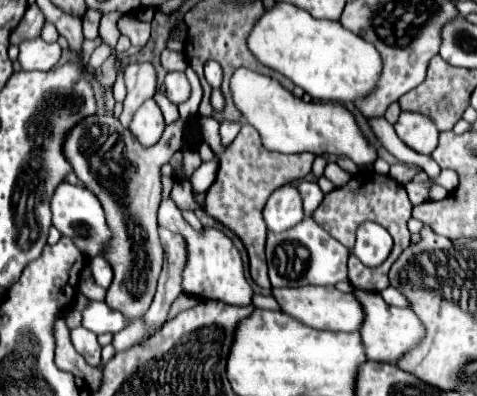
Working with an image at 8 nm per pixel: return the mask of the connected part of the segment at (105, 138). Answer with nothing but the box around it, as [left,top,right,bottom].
[66,116,184,320]

